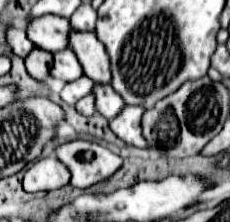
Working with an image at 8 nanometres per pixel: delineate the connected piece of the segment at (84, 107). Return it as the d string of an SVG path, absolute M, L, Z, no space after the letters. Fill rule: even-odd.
M88 94L88 96L80 98L78 104L76 104L76 110L78 110L80 114L84 114L84 116L92 116L92 114L94 114L94 96Z

